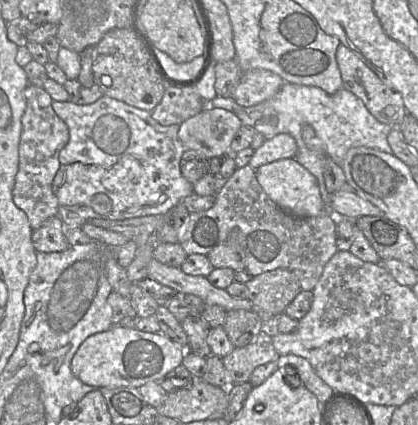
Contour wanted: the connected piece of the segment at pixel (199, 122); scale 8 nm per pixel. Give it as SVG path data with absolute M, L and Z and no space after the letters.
M206 103L206 108L200 111L198 114L188 118L179 125L178 138L183 145L185 150L193 150L198 154L204 156L205 158L211 157L225 157L229 154L230 144L242 126L241 120L232 112L227 111L222 108L212 108L209 107Z

